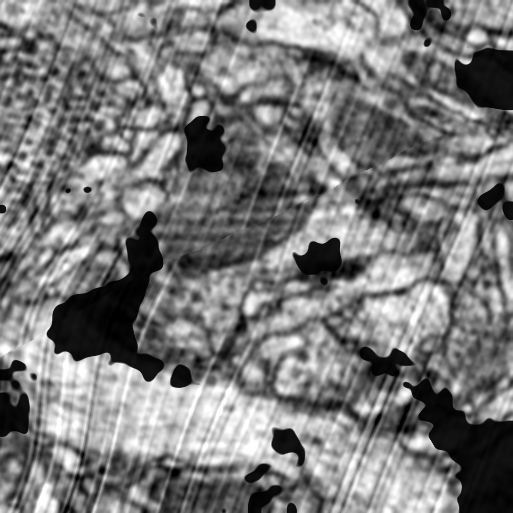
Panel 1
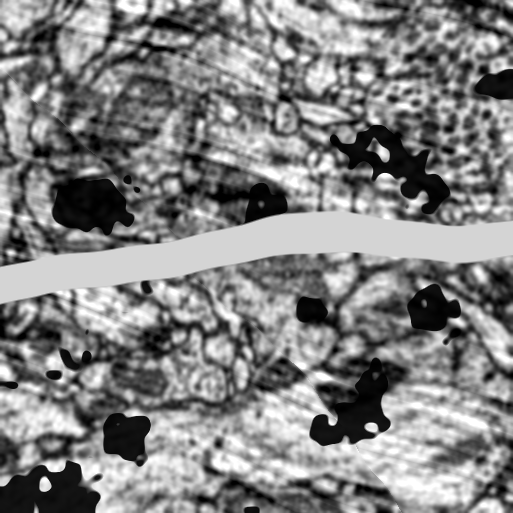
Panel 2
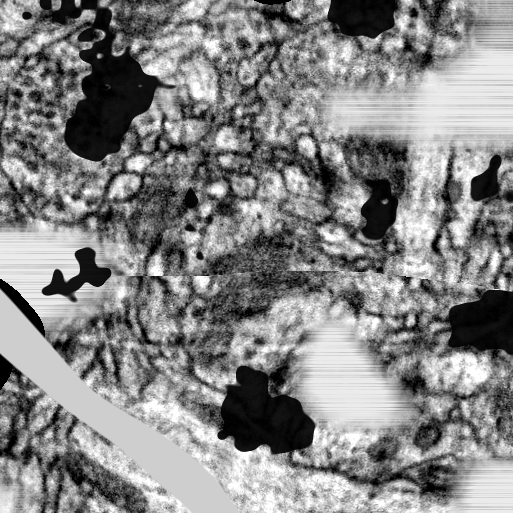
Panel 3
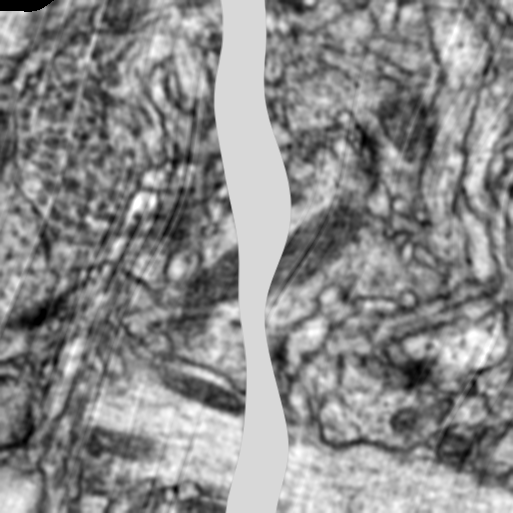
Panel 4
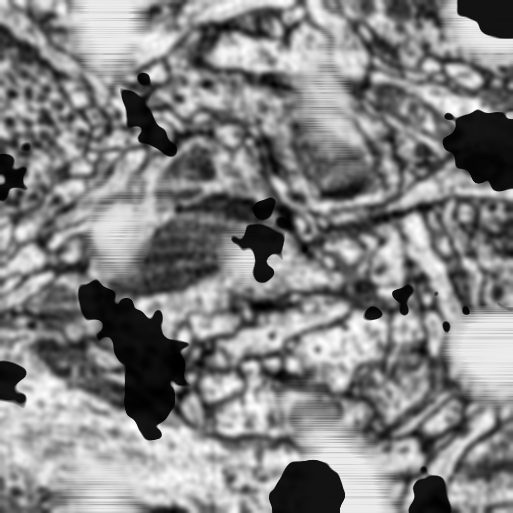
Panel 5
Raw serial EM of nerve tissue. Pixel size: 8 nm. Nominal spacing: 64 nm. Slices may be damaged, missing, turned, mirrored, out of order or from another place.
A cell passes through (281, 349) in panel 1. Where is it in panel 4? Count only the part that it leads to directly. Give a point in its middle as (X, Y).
(318, 377)

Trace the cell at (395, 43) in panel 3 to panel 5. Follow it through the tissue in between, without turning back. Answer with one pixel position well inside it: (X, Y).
(306, 52)

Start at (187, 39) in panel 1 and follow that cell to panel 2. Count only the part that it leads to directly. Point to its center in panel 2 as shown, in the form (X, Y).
(282, 49)

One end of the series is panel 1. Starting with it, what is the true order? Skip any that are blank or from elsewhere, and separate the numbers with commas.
1, 5, 2, 4, 3

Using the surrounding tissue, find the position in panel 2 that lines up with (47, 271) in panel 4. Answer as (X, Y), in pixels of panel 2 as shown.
(497, 214)

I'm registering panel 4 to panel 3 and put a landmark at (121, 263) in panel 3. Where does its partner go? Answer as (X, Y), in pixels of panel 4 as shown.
(142, 272)

